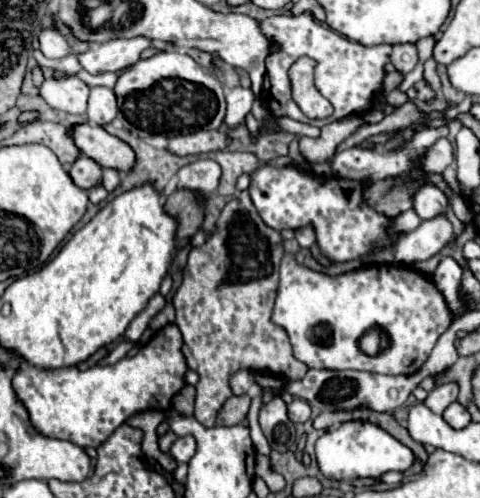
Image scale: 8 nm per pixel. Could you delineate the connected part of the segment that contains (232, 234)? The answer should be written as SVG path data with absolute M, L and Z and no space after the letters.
M239 192L221 212L217 228L211 238L197 248L191 248L187 266L183 270L183 282L173 296L173 306L177 310L175 324L183 334L183 354L187 366L199 374L197 396L195 396L195 418L211 428L215 426L217 414L223 408L225 400L231 396L229 378L239 368L267 372L283 376L289 382L301 380L307 372L307 366L293 356L291 342L287 332L273 324L273 304L279 286L279 262L283 258L283 238L277 230L271 230L257 214L247 192Z

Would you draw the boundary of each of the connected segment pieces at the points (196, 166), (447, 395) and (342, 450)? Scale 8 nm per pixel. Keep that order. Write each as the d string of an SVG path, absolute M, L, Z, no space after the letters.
M201 158L195 160L187 166L183 166L177 172L179 184L177 188L189 188L189 190L199 190L203 196L209 196L221 178L221 166L215 160L209 158Z
M439 384L439 386L427 396L425 406L427 406L433 414L441 416L443 410L445 410L451 402L457 400L457 392L459 392L457 384Z
M345 422L339 428L325 432L317 440L315 454L319 468L327 478L349 482L355 478L379 478L389 470L403 472L413 464L413 452L371 422Z

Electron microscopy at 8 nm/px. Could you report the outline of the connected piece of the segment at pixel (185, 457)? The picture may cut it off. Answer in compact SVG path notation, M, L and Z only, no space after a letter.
M181 436L173 442L171 446L171 456L177 460L177 462L189 462L191 456L195 454L195 438L193 436Z

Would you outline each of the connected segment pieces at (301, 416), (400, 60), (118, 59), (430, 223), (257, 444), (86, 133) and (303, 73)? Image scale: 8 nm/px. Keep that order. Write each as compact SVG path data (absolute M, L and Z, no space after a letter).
M295 398L291 404L289 404L289 418L293 420L293 422L307 422L309 418L311 418L311 408L309 408L309 404L305 402L305 400L301 400L301 398Z
M397 44L397 46L393 46L391 64L401 74L411 72L415 68L415 64L417 64L417 48L415 48L415 44Z
M117 38L105 44L91 44L91 48L83 54L77 54L77 58L89 74L119 72L123 66L137 62L141 52L149 46L153 46L153 42L147 42L147 38Z
M445 216L423 220L419 228L403 234L395 248L395 266L411 266L439 254L453 240L453 226Z
M259 392L259 394L257 394L257 396L255 396L255 398L252 398L251 400L251 406L247 414L249 423L248 426L250 428L250 435L256 453L269 456L271 447L269 446L269 442L267 442L267 439L265 438L258 422L258 415L261 406L261 392Z
M75 124L71 126L73 130L73 142L81 150L81 154L93 158L97 164L103 168L115 168L115 170L127 170L131 166L131 148L111 136L105 128L101 126L91 126L91 124Z
M309 57L299 58L289 68L291 94L293 102L303 110L309 118L329 118L333 114L333 106L327 98L319 94L314 84L314 68L316 62Z

